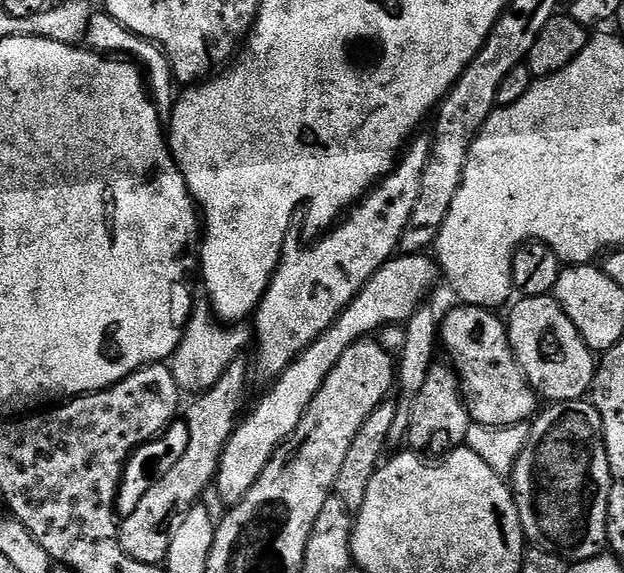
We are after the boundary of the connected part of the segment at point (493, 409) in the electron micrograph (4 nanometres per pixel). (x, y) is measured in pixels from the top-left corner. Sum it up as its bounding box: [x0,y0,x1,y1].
[439,303,539,429]

